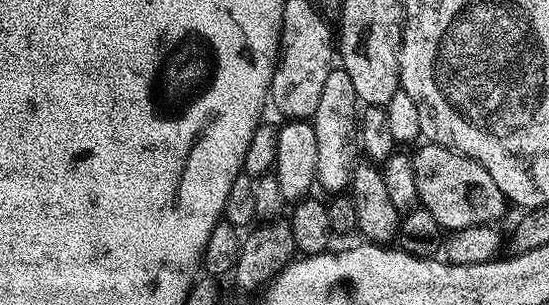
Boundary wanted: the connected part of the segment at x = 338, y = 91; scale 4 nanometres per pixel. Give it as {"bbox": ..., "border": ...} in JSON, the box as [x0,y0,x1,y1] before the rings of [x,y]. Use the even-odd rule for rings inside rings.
{"bbox":[311,66,359,194],"border":[[[334,66],[331,74],[327,74],[323,95],[319,97],[319,106],[311,123],[315,130],[315,142],[319,145],[317,184],[325,187],[329,194],[344,193],[359,162],[359,101],[345,68]]]}

